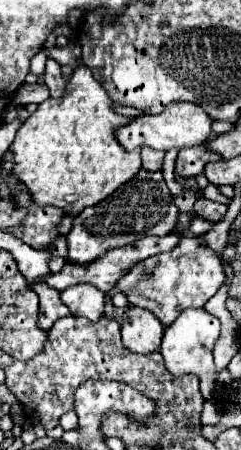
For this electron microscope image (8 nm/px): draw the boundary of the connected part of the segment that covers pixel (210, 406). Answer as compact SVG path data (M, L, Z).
M207 400L201 414L201 423L203 426L216 425L221 418L221 413L213 400Z

